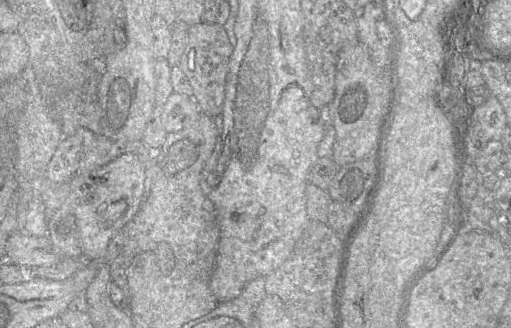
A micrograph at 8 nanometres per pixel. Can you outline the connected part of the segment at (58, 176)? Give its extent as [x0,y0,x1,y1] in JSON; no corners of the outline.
[45,136,81,184]

